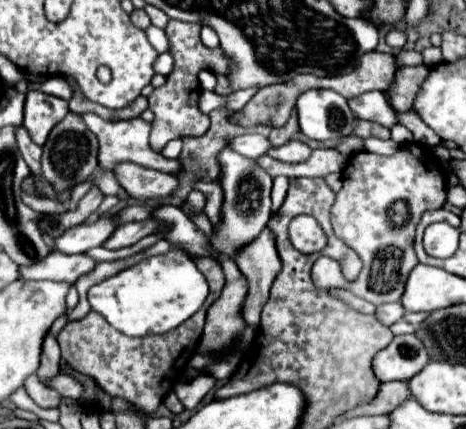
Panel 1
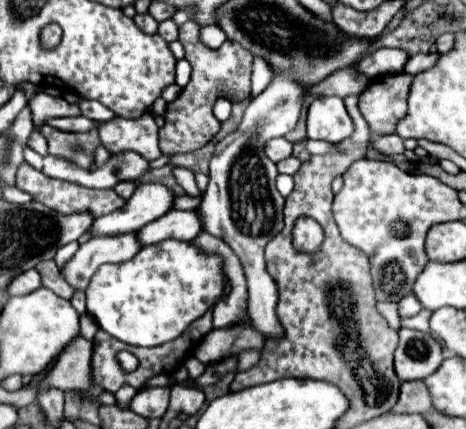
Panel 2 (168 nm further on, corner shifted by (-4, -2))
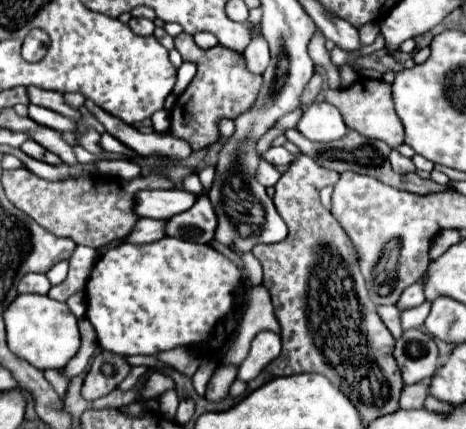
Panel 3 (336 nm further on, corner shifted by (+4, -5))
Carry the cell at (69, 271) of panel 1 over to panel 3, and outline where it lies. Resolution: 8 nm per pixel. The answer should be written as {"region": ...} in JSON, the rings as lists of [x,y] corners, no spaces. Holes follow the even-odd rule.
{"region":[[[140,218],[132,230],[122,242],[128,244],[148,244],[156,242],[164,236],[164,220],[150,220],[150,218]]]}

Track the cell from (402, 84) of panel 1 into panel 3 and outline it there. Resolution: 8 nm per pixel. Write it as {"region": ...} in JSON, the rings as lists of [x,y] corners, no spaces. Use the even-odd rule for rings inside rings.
{"region":[[[360,76],[354,84],[344,88],[342,92],[328,90],[326,100],[332,102],[340,110],[340,114],[342,114],[342,118],[344,118],[344,122],[350,130],[356,130],[356,132],[364,134],[366,138],[382,140],[390,148],[396,148],[404,142],[402,122],[400,122],[400,118],[394,110],[394,102],[392,102],[392,84],[388,84],[384,80],[374,80],[374,78]]]}

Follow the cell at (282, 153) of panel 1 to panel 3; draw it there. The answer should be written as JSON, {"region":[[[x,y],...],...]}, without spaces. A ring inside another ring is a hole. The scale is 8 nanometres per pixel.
{"region":[[[260,162],[260,166],[258,166],[258,172],[256,172],[256,180],[262,184],[262,186],[274,186],[278,180],[280,180],[280,170],[276,168],[276,166],[272,166],[270,162]]]}

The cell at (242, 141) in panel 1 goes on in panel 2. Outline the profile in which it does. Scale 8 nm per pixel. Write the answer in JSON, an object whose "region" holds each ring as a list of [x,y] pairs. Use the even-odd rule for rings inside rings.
{"region":[[[282,139],[284,143],[282,143],[282,147],[280,147],[280,141],[278,143],[272,143],[272,141],[268,141],[268,147],[266,147],[266,155],[272,159],[272,161],[282,161],[282,159],[288,159],[290,155],[292,155],[292,143],[290,141],[286,141],[286,139]]]}

